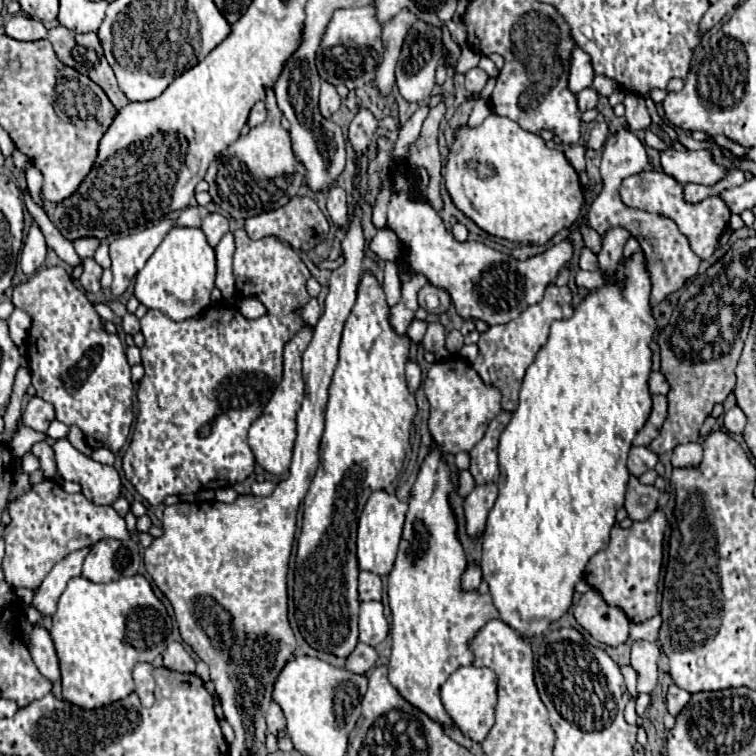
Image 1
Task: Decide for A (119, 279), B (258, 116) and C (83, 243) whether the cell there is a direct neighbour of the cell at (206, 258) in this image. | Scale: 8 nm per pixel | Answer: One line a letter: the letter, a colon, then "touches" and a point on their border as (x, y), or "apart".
A: touches (152, 254)
B: apart
C: apart

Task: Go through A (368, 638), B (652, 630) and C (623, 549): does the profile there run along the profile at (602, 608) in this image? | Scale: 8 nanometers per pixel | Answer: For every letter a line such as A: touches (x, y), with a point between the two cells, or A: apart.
A: apart
B: touches (629, 632)
C: touches (610, 605)

